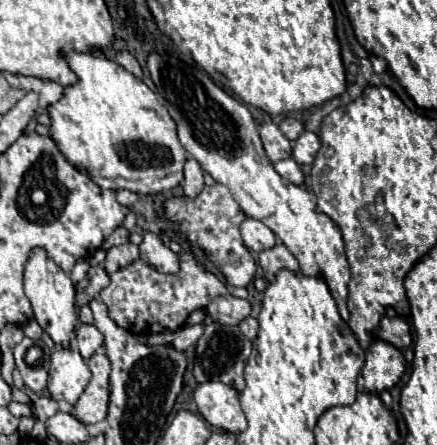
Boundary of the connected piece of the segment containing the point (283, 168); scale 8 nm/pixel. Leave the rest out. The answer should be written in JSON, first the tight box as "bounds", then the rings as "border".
{"bounds":[273,158,305,184],"border":[[[287,158],[287,160],[281,160],[281,162],[275,162],[273,164],[275,166],[275,170],[287,180],[287,182],[291,182],[291,184],[303,184],[303,180],[305,180],[305,176],[303,176],[303,170],[301,170],[301,166],[293,160],[293,158]]]}

